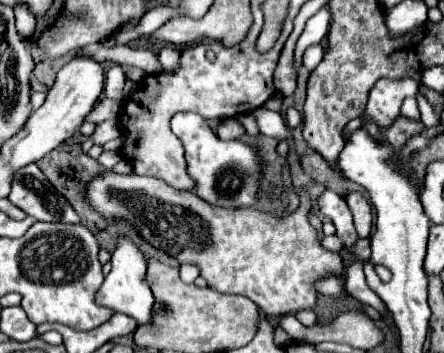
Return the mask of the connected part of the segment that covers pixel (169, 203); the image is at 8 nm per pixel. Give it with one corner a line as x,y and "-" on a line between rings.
113,171
103,173
101,177
89,183
89,203
93,203
95,211
101,211
105,217
123,217
137,227
143,239
147,239
153,247
169,253
179,263
195,263
201,269
201,275
207,279
209,287
223,293
235,293
249,297
261,313
271,317
289,315
299,311
311,311
317,301
315,283
325,277
341,277
343,275
343,259
339,253
331,253
323,249
317,241
315,229
307,221
307,213
311,209
311,199
306,191
300,194
299,209
289,217
275,217
255,209
221,209
213,207
191,191
179,191
155,177
137,177
117,175

